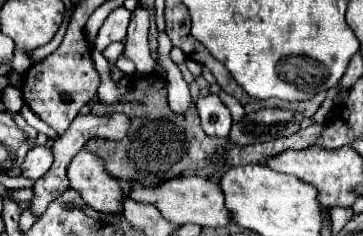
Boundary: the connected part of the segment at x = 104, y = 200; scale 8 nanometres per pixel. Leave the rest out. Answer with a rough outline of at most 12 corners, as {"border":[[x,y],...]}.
{"border":[[87,152],[67,168],[71,188],[109,216],[121,210],[123,188]]}

